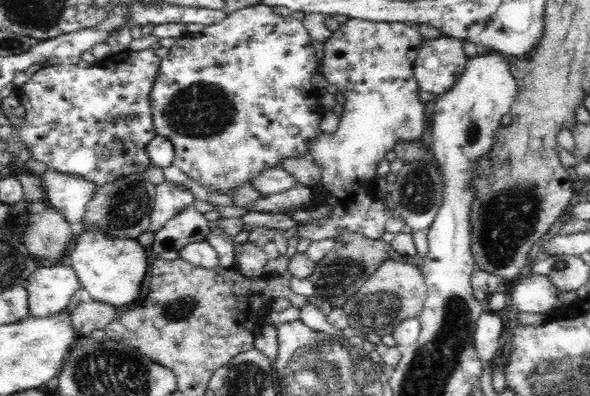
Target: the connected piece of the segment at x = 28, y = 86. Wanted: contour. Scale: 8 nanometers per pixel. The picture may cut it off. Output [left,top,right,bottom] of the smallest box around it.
[16,48,161,187]

